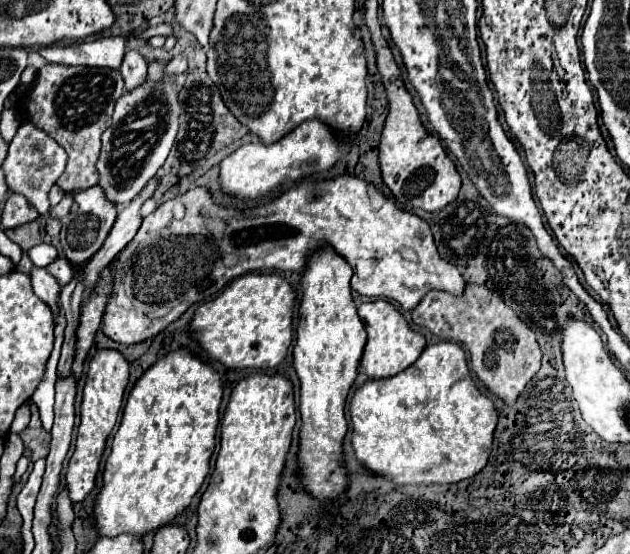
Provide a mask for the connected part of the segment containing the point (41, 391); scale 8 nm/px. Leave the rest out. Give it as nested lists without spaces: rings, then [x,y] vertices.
[[[61,315],[57,319],[57,325],[55,325],[55,347],[53,347],[53,353],[47,361],[47,373],[31,397],[39,407],[43,429],[47,433],[51,433],[51,427],[53,427],[53,399],[55,399],[55,379],[57,379],[55,369],[57,369],[57,361],[59,361],[61,343],[63,343],[63,329],[65,329],[65,317]]]

